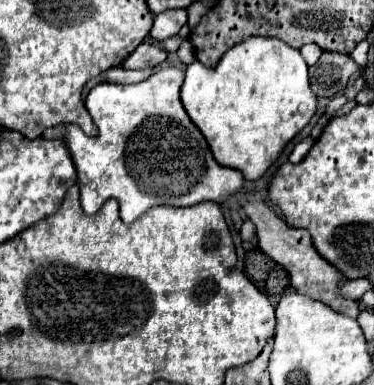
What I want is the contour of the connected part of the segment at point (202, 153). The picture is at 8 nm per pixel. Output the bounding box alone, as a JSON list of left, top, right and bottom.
[61,68,243,224]

